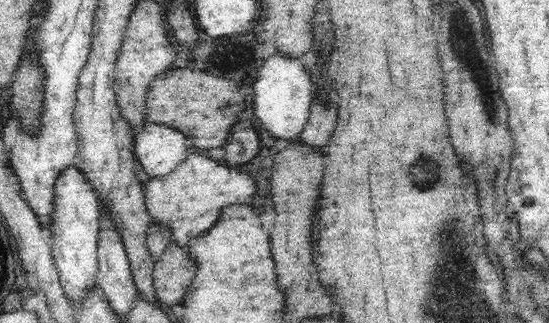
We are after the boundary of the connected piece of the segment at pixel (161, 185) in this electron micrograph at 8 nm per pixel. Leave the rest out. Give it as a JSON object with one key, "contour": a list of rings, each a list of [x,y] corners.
{"contour":[[[188,153],[173,171],[150,177],[144,193],[146,209],[157,224],[171,227],[172,239],[179,245],[188,243],[217,225],[223,209],[229,205],[243,204],[257,191],[257,181],[252,175],[239,171],[237,166],[214,161],[209,157]]]}

